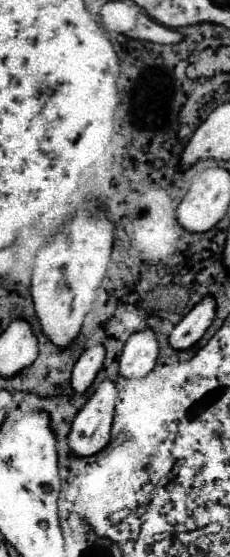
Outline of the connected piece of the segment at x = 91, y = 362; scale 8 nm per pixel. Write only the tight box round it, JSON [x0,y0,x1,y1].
[71,346,105,394]

